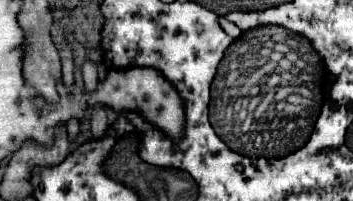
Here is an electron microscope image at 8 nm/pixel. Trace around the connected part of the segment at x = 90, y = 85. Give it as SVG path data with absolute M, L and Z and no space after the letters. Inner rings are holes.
M86 62L82 66L82 80L84 80L84 88L88 92L94 92L96 86L98 86L98 64Z

